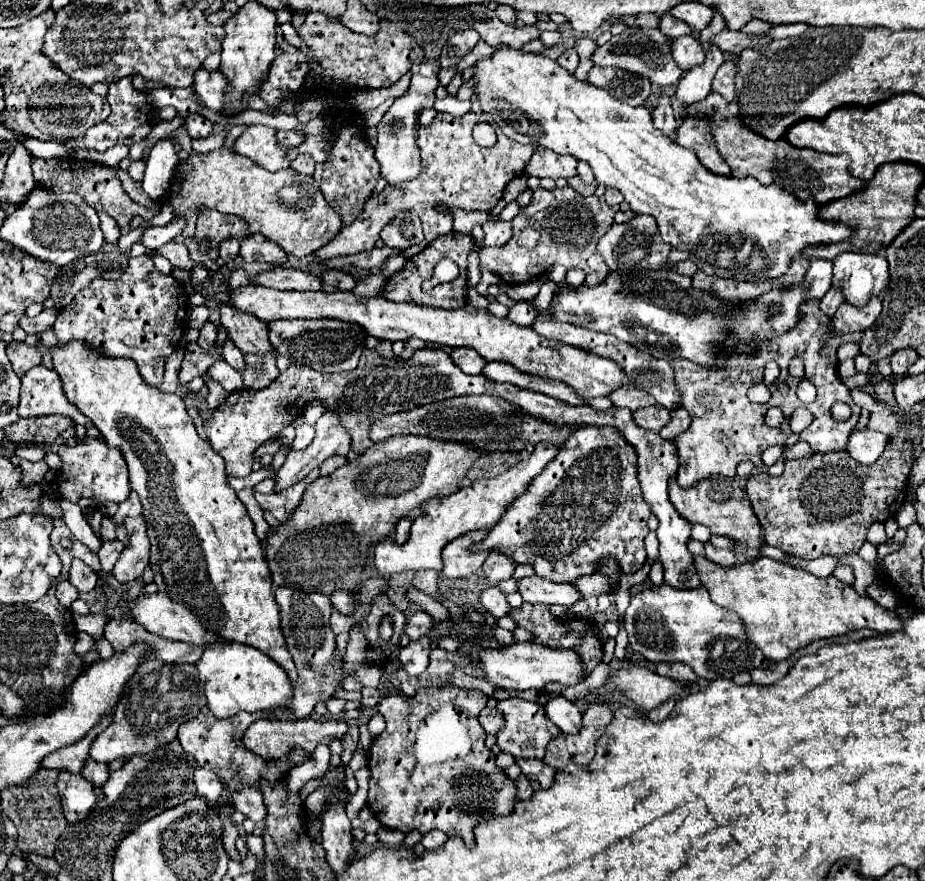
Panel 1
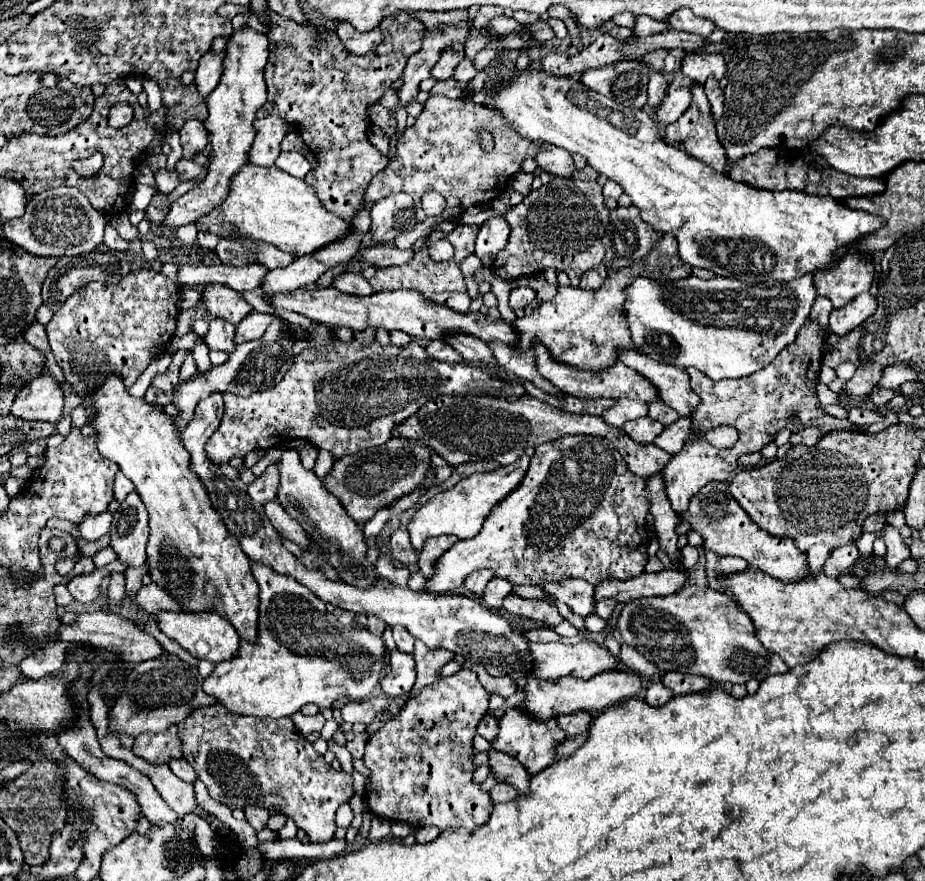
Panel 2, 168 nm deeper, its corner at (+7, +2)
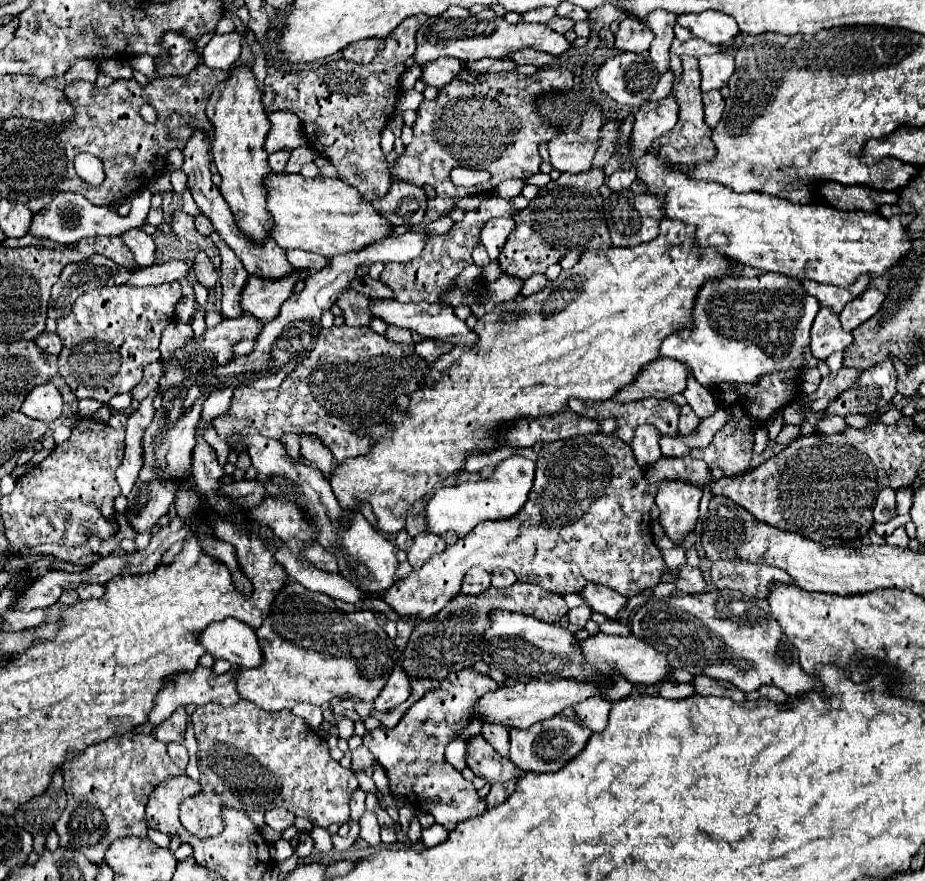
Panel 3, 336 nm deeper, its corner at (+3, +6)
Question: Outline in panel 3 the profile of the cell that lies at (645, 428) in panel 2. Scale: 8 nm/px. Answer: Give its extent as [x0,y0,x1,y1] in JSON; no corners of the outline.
[630,424,662,466]

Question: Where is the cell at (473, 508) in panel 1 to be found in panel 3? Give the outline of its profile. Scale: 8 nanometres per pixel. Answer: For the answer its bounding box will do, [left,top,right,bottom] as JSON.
[426,456,534,538]

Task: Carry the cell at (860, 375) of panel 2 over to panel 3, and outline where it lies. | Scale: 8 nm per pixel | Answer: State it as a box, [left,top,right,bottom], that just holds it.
[808,368,860,412]

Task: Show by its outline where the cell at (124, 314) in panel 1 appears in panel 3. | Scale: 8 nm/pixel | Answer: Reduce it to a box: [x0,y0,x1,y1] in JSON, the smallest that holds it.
[56,282,180,404]

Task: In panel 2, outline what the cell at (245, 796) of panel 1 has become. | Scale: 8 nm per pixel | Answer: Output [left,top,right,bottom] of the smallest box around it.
[246,808,270,830]

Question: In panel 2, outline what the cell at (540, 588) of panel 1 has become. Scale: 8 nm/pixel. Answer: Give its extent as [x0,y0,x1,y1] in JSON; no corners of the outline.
[544,580,596,618]

